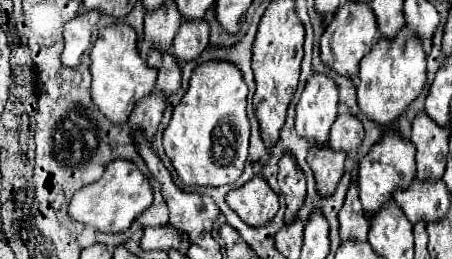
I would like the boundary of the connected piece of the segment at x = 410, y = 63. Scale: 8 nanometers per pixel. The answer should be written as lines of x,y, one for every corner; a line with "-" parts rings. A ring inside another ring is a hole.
407,26
399,30
399,36
387,44
387,40
377,40
375,48
359,64
359,86
357,100
361,110
375,120
377,124
393,124
407,106
421,94
425,86
425,50
417,32
411,32

